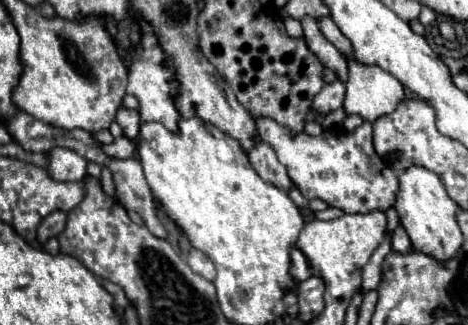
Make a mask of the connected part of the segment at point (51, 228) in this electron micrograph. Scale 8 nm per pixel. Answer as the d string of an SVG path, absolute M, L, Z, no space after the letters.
M61 210L51 212L47 218L43 218L43 222L39 226L39 232L37 232L37 240L41 244L45 244L49 238L57 236L59 232L63 232L65 222L67 222L67 212L61 212Z

